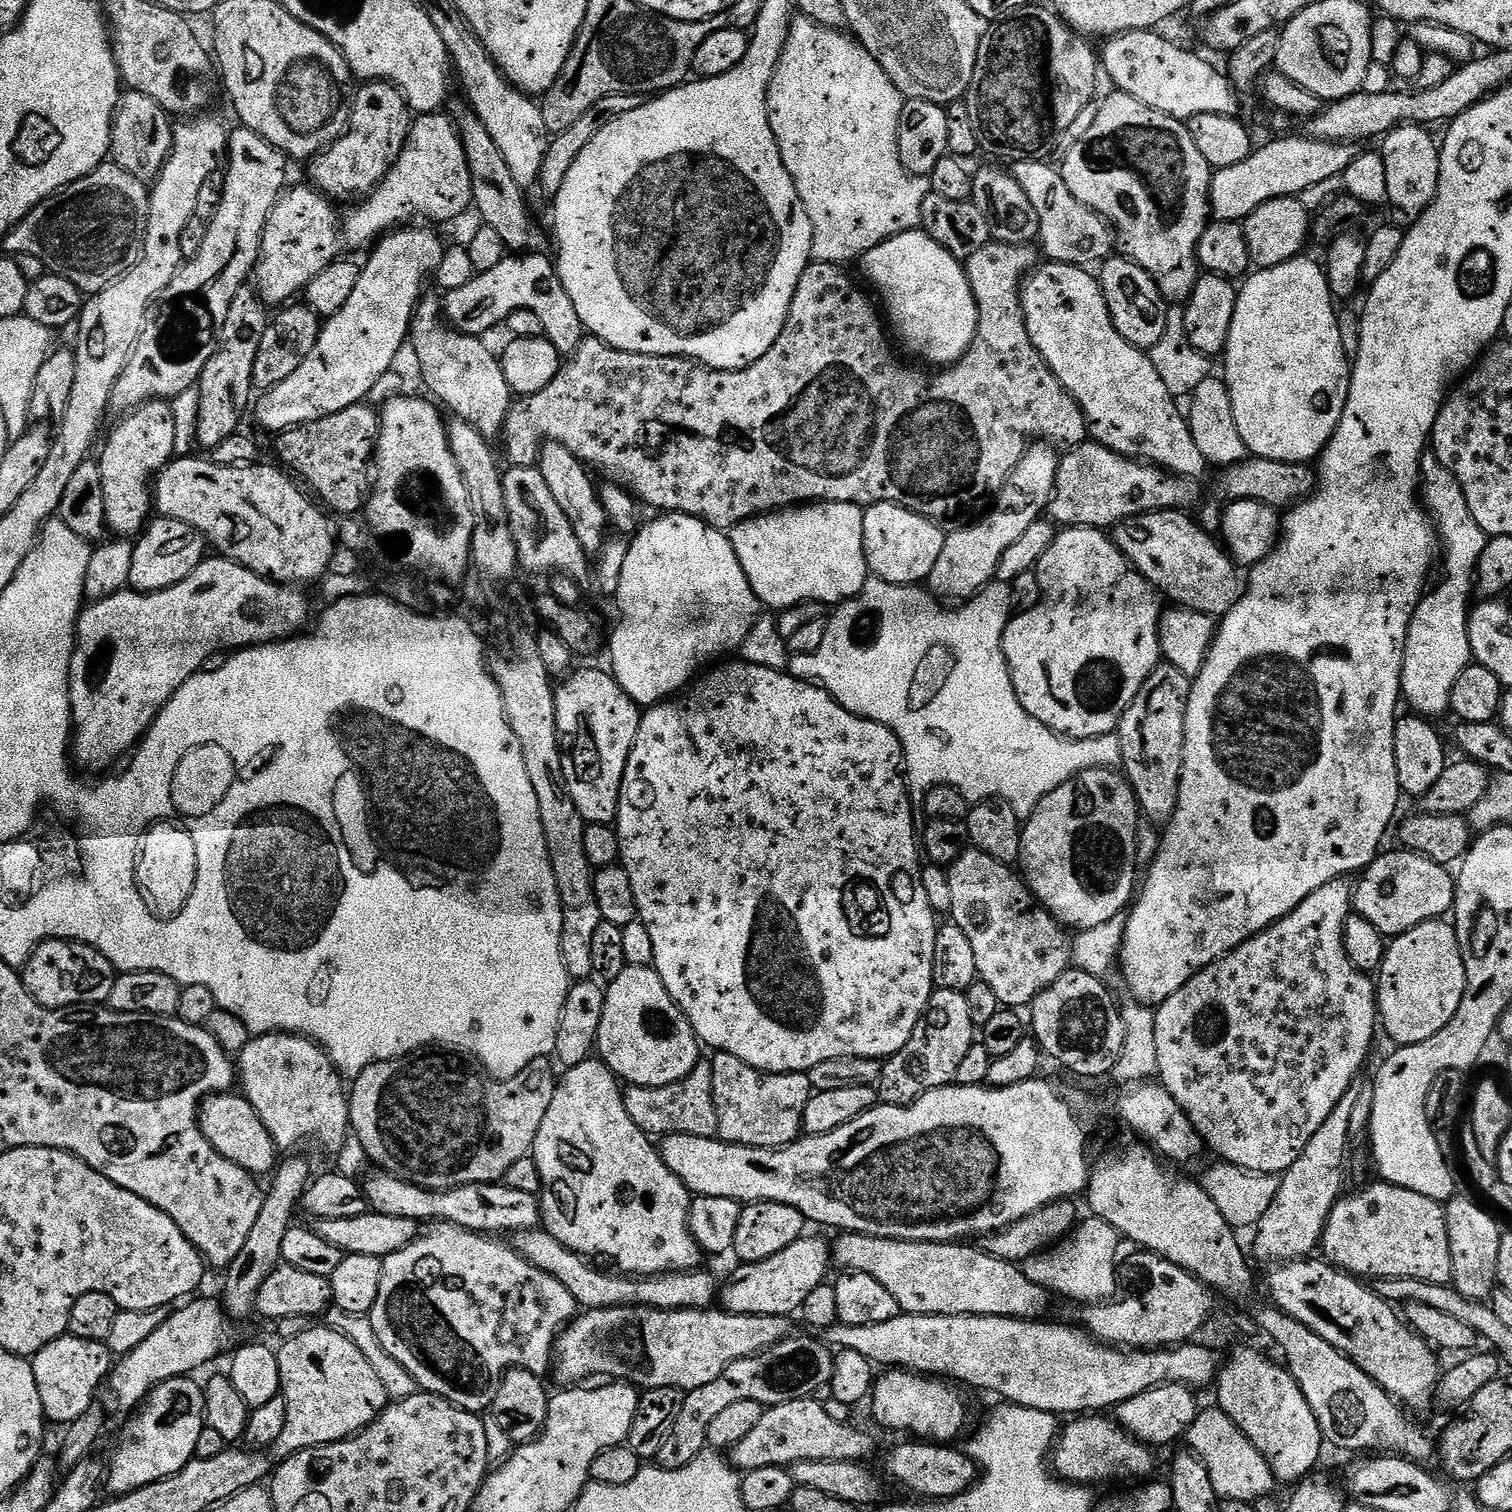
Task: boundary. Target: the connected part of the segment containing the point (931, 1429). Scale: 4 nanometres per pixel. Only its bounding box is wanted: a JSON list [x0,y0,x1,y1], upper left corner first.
[870,1370,968,1442]

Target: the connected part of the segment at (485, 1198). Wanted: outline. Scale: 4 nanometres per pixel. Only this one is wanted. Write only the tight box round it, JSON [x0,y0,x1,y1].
[362,1170,542,1234]

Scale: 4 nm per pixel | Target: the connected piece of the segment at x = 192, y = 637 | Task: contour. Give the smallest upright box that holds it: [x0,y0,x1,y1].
[68,559,308,772]

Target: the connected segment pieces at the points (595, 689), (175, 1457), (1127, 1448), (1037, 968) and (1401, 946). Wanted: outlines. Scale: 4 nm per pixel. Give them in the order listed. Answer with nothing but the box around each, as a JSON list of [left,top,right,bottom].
[[556,668,641,825],[106,1376,206,1497],[1050,1414,1156,1486],[947,846,1072,1010],[1375,918,1466,1046]]

